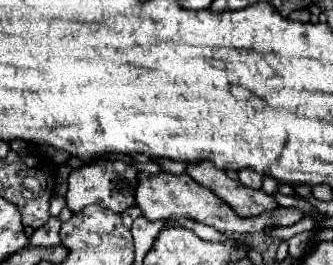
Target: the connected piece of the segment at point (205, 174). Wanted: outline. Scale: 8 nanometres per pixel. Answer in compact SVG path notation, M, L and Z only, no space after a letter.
M206 159L200 163L188 163L186 173L196 183L210 189L220 199L224 199L228 205L232 205L232 209L238 215L252 217L252 215L260 215L264 211L272 211L276 207L276 201L272 195L268 195L264 191L248 189L242 183L236 183L222 169L214 167Z

